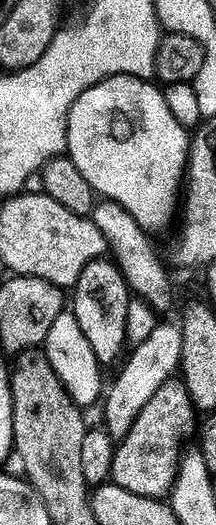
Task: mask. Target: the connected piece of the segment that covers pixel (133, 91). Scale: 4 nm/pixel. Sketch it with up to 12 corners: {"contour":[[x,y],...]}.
{"contour":[[149,79],[75,101],[68,157],[150,234],[170,222],[189,131]]}

